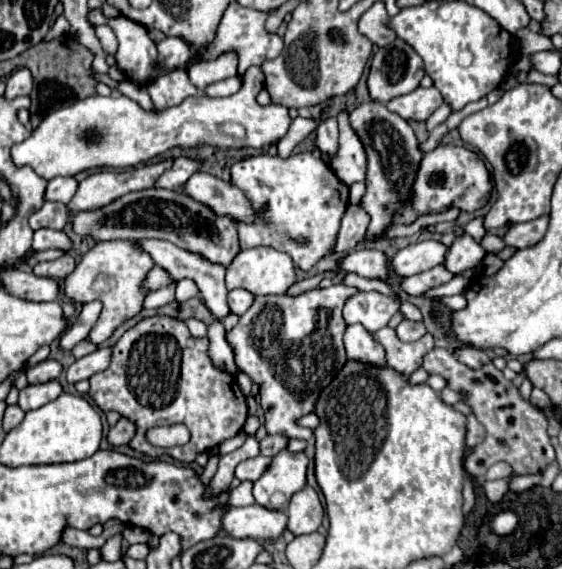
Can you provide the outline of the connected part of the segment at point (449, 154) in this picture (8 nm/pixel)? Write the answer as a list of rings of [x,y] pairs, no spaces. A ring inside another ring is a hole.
[[[440,145],[434,151],[424,155],[424,159],[420,163],[420,169],[416,173],[416,181],[414,181],[414,199],[412,199],[412,203],[408,205],[408,209],[402,215],[396,215],[396,223],[410,223],[410,221],[414,221],[420,215],[442,213],[442,211],[446,211],[450,207],[458,207],[460,211],[470,211],[472,213],[472,211],[476,211],[476,209],[480,209],[480,207],[484,207],[488,203],[490,193],[492,193],[490,171],[486,169],[484,161],[474,151],[470,151],[466,147]]]

